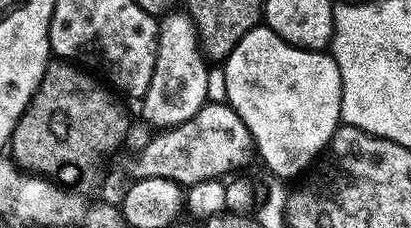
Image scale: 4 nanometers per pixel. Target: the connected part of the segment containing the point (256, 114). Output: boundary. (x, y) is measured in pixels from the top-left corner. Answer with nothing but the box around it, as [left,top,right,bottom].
[222,26,341,176]

